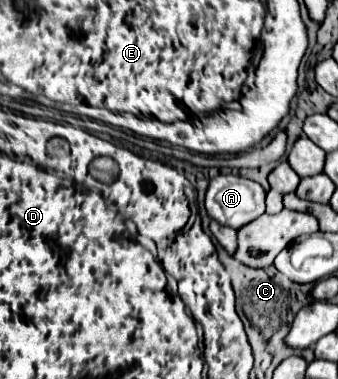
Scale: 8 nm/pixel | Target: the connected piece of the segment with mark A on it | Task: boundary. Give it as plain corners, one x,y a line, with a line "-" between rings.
218,175
206,191
206,211
212,219
234,229
264,213
266,191
260,183
240,175

